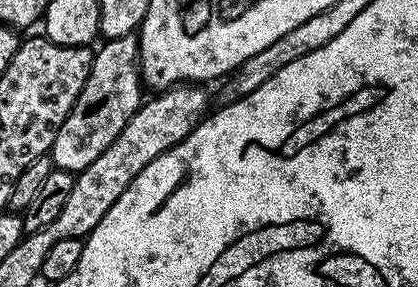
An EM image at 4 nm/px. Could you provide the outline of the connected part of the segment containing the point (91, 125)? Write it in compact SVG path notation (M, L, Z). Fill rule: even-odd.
M137 35L112 38L103 45L102 49L94 52L84 90L80 90L80 98L76 98L68 118L64 118L64 126L60 126L56 142L52 142L48 153L54 167L65 172L77 174L92 166L92 162L96 162L96 158L100 158L100 154L104 154L112 142L116 142L116 134L124 130L128 118L132 118L132 114L136 114L138 107L144 103Z

